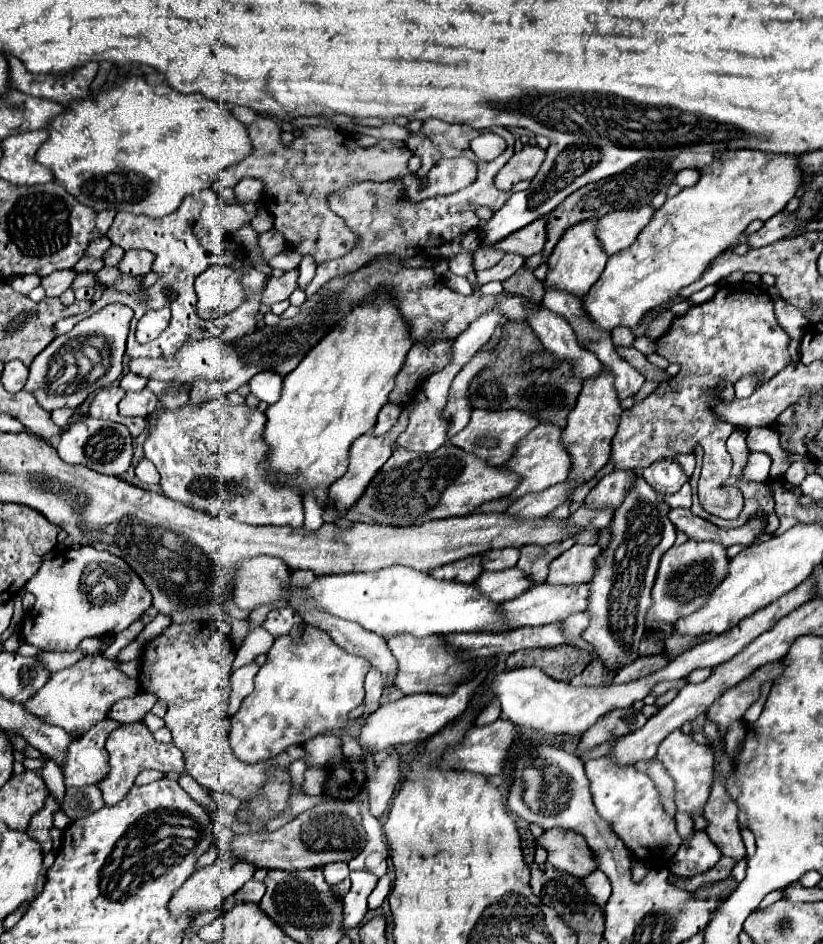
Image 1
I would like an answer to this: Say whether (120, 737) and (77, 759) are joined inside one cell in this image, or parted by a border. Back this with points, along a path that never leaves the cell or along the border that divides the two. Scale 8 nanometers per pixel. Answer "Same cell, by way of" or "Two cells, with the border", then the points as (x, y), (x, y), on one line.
Two cells, with the border (98, 785), (102, 778), (107, 777), (109, 774), (109, 758), (105, 749), (106, 740), (109, 738), (110, 732), (121, 725)

